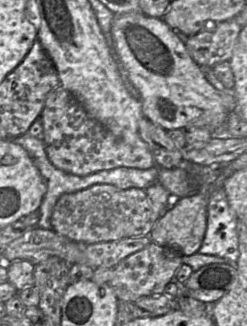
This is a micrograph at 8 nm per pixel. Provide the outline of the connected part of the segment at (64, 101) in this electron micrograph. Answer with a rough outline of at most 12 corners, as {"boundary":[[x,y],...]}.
{"boundary":[[61,85],[41,120],[48,159],[88,176],[155,166],[138,133],[113,135]]}

